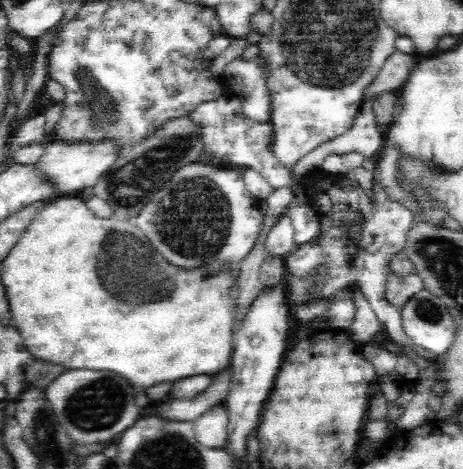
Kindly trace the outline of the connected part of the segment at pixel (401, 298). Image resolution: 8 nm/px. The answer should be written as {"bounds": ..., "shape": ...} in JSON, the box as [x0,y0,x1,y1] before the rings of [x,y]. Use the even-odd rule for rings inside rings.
{"bounds":[386,270,425,308],"shape":[[[390,270],[386,282],[386,299],[390,304],[398,308],[404,306],[410,298],[414,297],[418,292],[425,290],[424,281],[418,273],[410,273],[407,275],[396,275]]]}

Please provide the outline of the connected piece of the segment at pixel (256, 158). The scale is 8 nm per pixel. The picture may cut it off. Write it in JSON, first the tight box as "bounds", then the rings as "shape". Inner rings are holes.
{"bounds":[188,95,299,194],"shape":[[[224,95],[216,100],[201,102],[188,115],[197,126],[200,126],[200,136],[206,144],[207,152],[214,154],[214,158],[224,160],[226,164],[232,164],[232,166],[240,166],[241,170],[254,169],[272,188],[290,187],[296,194],[299,183],[293,180],[291,171],[275,158],[271,150],[274,136],[272,123],[248,118],[242,112],[242,105],[238,98]]]}

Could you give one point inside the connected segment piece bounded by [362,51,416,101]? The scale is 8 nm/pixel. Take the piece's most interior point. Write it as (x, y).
(397, 68)

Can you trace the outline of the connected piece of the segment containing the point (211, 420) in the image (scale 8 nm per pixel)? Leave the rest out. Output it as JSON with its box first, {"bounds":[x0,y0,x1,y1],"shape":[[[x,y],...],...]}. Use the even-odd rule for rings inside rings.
{"bounds":[194,406,228,449],"shape":[[[224,406],[207,409],[194,421],[196,440],[208,448],[224,449],[228,421],[228,411]]]}

